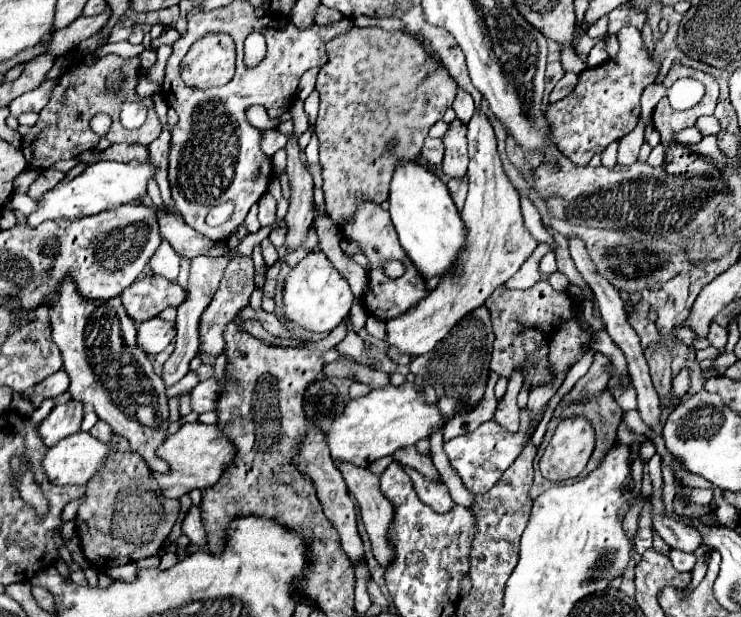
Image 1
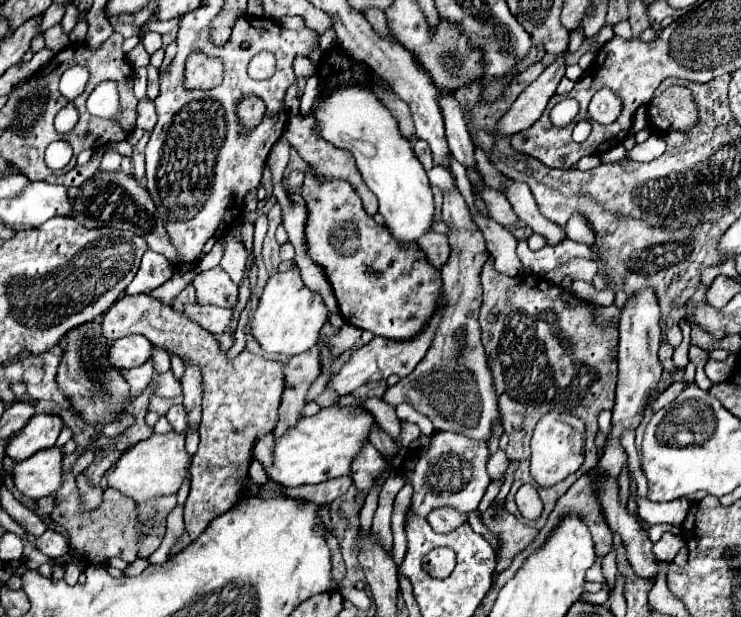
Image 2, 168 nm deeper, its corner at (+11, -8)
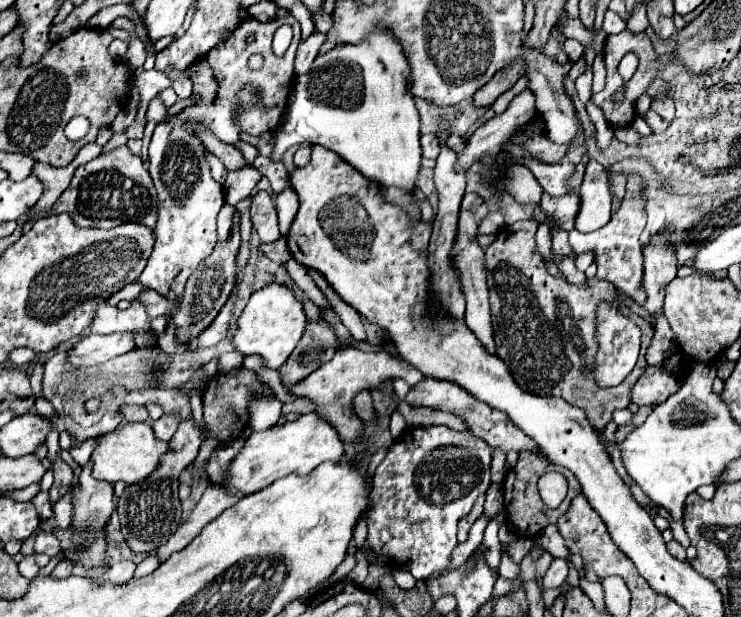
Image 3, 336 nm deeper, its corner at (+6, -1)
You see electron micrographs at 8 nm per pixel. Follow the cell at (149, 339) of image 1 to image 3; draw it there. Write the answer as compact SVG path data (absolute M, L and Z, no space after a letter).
M110 333L110 335L88 335L76 341L68 349L68 363L76 369L106 363L118 355L124 355L136 347L132 333Z

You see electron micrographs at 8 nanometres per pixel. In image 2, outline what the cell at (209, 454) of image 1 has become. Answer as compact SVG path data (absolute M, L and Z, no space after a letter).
M153 434L151 438L137 442L127 454L119 458L113 474L109 476L109 486L125 496L131 496L135 502L147 502L151 498L177 494L181 484L191 478L189 468L191 454L185 450L185 434Z

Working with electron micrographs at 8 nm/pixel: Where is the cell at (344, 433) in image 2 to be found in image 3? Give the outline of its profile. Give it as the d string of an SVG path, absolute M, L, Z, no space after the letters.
M314 413L300 415L292 423L274 425L266 431L252 433L240 453L230 461L226 467L226 479L222 481L222 487L230 495L246 497L250 493L256 493L270 483L274 483L278 477L286 477L290 473L308 475L314 467L318 467L324 461L340 461L344 455L342 441L334 427L330 427L326 421L318 419Z

